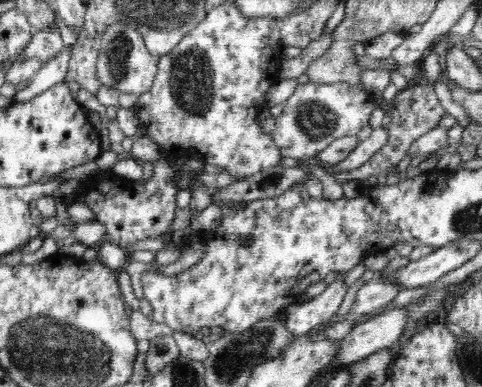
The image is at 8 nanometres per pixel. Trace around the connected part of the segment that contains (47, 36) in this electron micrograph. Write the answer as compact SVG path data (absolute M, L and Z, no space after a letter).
M58 27L44 28L43 31L33 31L30 43L24 47L20 60L36 59L40 62L50 61L64 49L61 33Z

